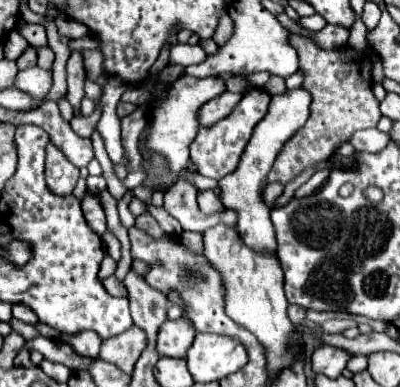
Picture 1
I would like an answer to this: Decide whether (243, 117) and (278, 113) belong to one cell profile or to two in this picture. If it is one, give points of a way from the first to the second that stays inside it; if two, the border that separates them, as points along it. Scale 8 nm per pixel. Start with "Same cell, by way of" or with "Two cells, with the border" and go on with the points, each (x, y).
Two cells, with the border (217, 182), (238, 168), (242, 153), (248, 141), (250, 141), (256, 125), (268, 113), (271, 97)

